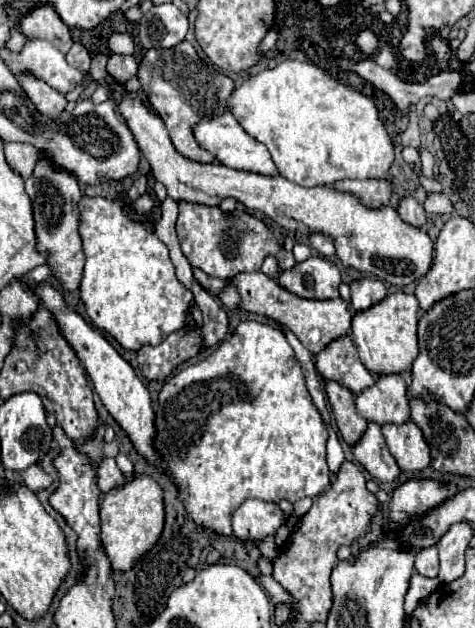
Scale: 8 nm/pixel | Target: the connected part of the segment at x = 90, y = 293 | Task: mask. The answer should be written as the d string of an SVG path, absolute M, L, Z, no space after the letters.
M83 196L79 202L79 234L83 240L83 252L87 256L83 280L79 286L81 300L87 308L91 322L111 334L125 350L137 352L143 344L161 344L169 334L185 326L185 310L193 304L193 294L183 288L175 276L175 268L169 260L169 250L165 244L147 228L133 222L123 214L121 204L107 198Z

